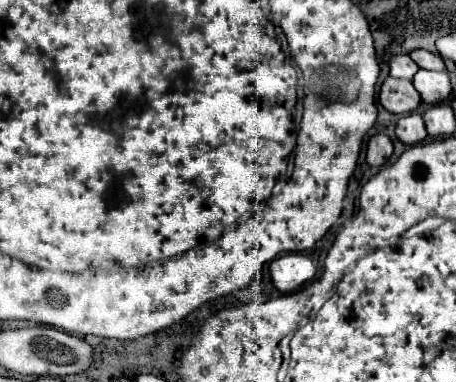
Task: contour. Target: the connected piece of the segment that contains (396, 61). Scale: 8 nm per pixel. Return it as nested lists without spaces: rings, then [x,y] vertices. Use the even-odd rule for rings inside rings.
[[[407,54],[393,56],[391,62],[389,62],[389,68],[391,68],[391,76],[395,76],[395,78],[407,78],[407,80],[411,80],[415,76],[415,72],[419,70],[419,66]]]

